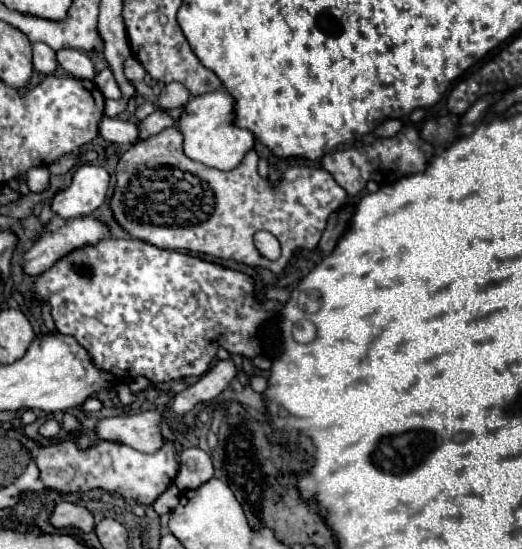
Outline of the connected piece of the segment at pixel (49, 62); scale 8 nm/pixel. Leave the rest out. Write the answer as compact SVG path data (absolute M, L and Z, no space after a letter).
M33 43L33 67L37 73L49 75L57 67L55 51L45 43Z

